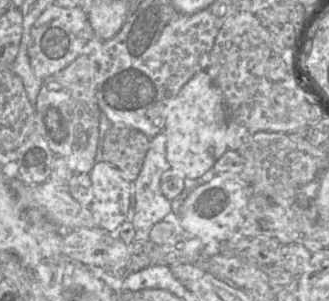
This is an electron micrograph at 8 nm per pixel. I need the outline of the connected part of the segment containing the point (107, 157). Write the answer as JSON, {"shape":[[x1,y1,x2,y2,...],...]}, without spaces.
{"shape":[[111,124,104,138,102,160,115,166,128,181,133,183,141,171,150,140,151,138,139,130]]}

